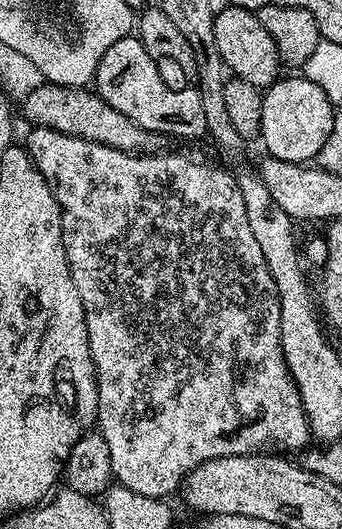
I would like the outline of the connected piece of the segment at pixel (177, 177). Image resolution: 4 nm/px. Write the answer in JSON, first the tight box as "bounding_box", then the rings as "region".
{"bounding_box":[23,126,311,499],"region":[[[34,126],[33,132],[23,140],[23,146],[29,152],[31,161],[39,169],[39,173],[47,181],[47,185],[53,190],[55,201],[61,207],[61,236],[63,237],[63,249],[71,269],[71,277],[75,281],[75,289],[79,289],[79,297],[83,301],[85,320],[87,321],[87,337],[89,338],[89,352],[93,358],[93,368],[97,371],[97,417],[96,426],[101,432],[103,441],[107,441],[107,449],[111,449],[111,467],[114,480],[120,486],[131,489],[135,493],[143,493],[143,497],[155,497],[165,499],[169,494],[176,492],[184,484],[186,477],[205,461],[211,461],[217,457],[235,457],[236,455],[256,455],[266,449],[281,449],[286,447],[289,451],[300,452],[308,448],[311,443],[309,434],[309,422],[305,416],[305,410],[299,397],[299,389],[287,369],[287,361],[283,357],[281,348],[281,309],[275,281],[271,275],[271,269],[267,267],[267,261],[263,257],[263,249],[259,249],[254,234],[251,233],[251,224],[247,221],[247,208],[243,206],[243,193],[239,193],[237,176],[231,170],[224,171],[221,167],[212,167],[209,163],[200,163],[189,155],[165,155],[166,153],[134,153],[131,151],[120,151],[107,145],[92,143],[79,137],[71,137],[67,133],[59,133],[55,129]]]}

